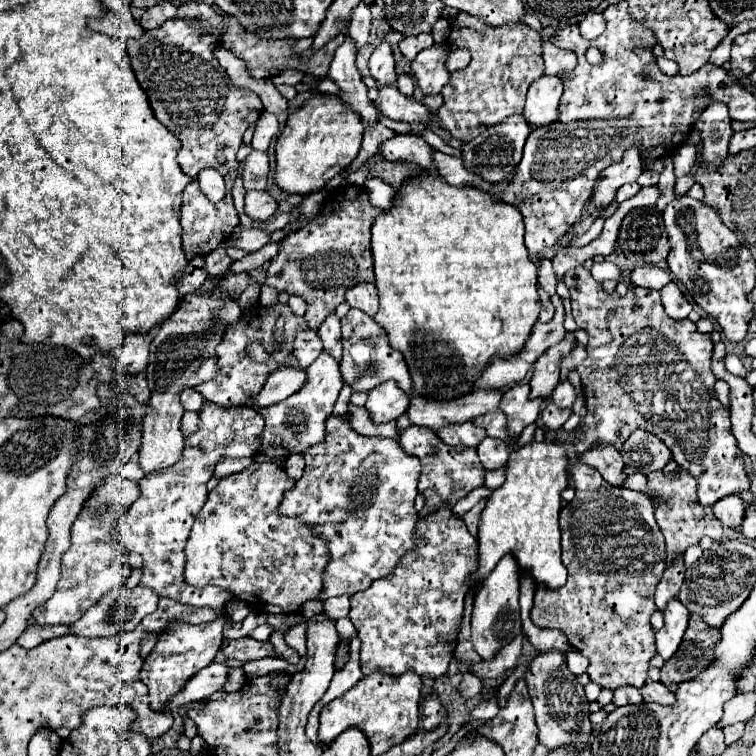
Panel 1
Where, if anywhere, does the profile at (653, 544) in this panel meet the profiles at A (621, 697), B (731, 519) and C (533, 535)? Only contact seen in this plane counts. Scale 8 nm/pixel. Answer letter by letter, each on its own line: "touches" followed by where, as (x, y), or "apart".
A: touches (628, 685)
B: apart
C: touches (561, 558)

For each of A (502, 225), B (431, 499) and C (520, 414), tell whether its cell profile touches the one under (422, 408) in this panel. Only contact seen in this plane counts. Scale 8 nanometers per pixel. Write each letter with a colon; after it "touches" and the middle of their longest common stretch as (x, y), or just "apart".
A: touches (440, 400)
B: touches (425, 427)
C: touches (500, 400)

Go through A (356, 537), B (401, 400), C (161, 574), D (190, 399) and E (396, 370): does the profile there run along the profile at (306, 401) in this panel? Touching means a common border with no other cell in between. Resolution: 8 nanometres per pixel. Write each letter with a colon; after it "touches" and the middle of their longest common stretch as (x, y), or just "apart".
A: touches (324, 436)
B: apart
C: touches (262, 429)
D: apart
E: touches (340, 373)

